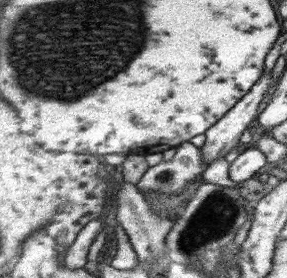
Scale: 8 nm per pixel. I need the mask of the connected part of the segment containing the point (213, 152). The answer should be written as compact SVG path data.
M271 71L264 73L251 92L209 129L205 143L201 147L206 165L212 165L220 157L226 157L234 147L239 146L250 121L257 119L261 113L260 105L266 97L270 79Z

